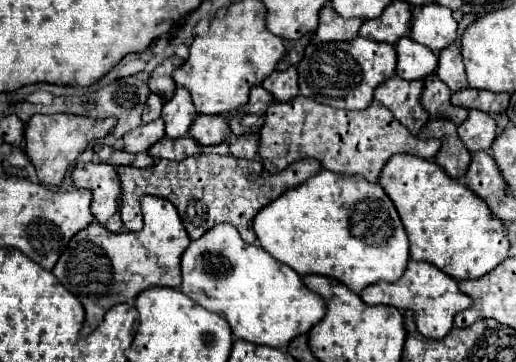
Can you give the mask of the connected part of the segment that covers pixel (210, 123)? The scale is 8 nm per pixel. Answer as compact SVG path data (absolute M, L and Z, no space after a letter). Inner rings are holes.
M198 114L190 126L190 136L202 146L210 146L226 142L232 136L232 130L228 128L228 120L222 114Z

